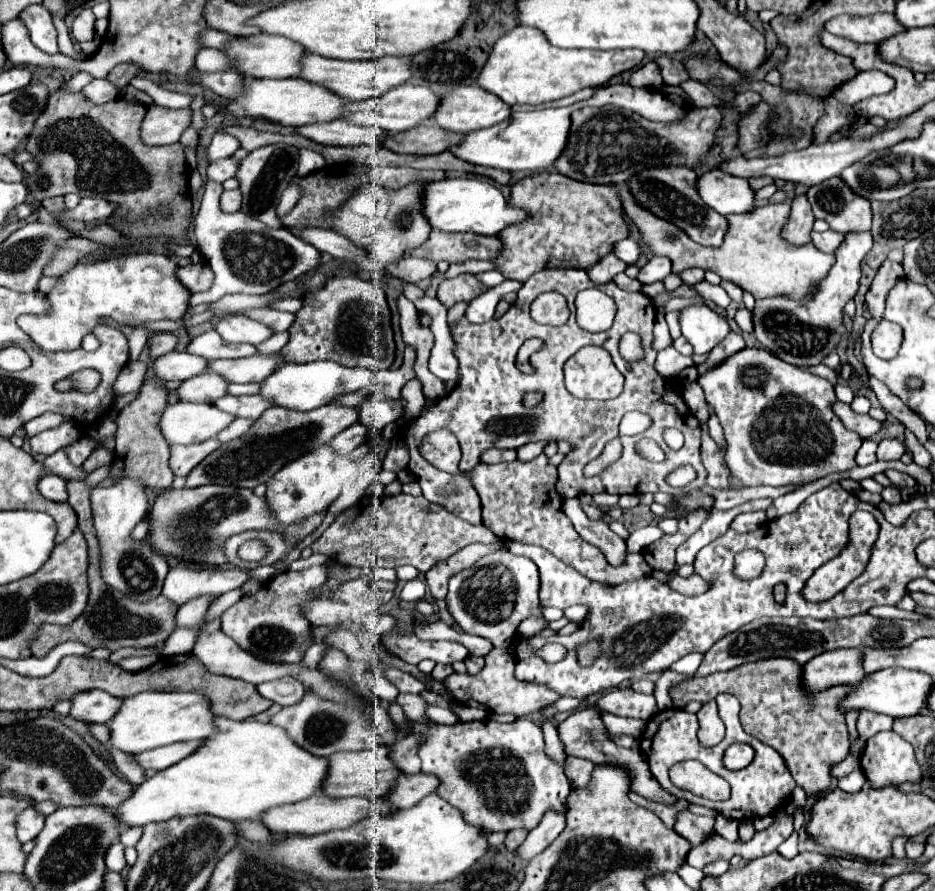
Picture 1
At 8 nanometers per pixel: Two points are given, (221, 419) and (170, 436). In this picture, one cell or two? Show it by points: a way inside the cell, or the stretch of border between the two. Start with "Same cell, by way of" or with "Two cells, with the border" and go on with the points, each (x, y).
Same cell, by way of (196, 421)

